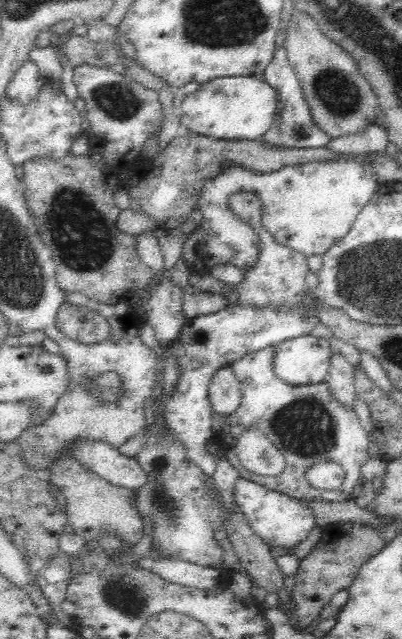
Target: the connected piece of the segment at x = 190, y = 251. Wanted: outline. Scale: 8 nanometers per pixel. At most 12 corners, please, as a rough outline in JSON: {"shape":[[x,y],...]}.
{"shape":[[351,155],[254,173],[229,166],[198,198],[182,259],[257,264],[228,198],[251,191],[279,244],[326,253],[379,187]]}

